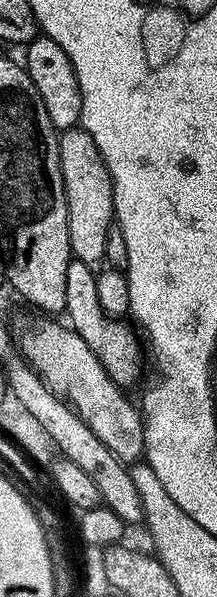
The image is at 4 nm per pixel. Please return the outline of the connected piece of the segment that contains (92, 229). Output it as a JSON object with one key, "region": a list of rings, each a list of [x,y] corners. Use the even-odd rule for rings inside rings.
{"region":[[[77,125],[59,132],[60,136],[60,168],[68,206],[68,232],[70,233],[70,249],[73,260],[83,263],[99,273],[105,270],[106,233],[110,233],[110,225],[114,221],[114,189],[110,169],[94,143],[94,137]]]}

